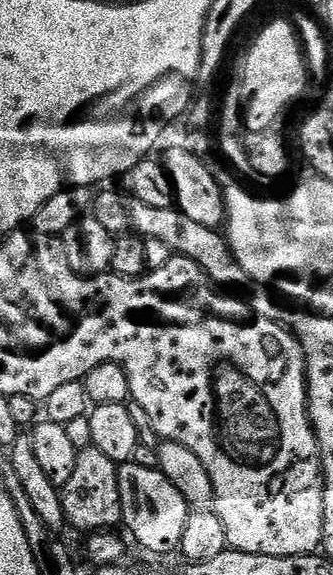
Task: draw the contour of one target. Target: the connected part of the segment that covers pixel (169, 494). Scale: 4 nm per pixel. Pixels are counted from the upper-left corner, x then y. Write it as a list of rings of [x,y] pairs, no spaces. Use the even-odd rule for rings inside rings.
[[[134,462],[123,463],[118,468],[122,523],[130,535],[146,551],[154,555],[177,552],[182,546],[184,525],[188,525],[191,507],[180,497],[176,485],[164,477],[158,468],[144,468]]]

